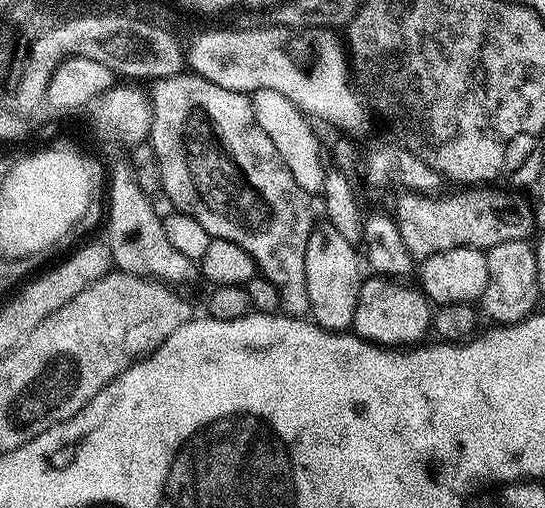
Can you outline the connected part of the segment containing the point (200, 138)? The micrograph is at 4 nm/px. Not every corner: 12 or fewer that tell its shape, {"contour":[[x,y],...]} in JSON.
{"contour":[[188,71],[151,89],[176,212],[308,318],[310,194],[252,100]]}

